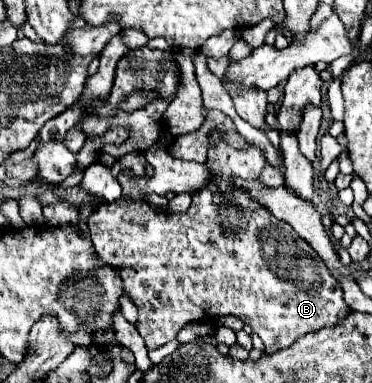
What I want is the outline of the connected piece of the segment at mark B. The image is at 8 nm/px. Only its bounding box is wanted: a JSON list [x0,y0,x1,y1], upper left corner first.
[89,133,349,355]

